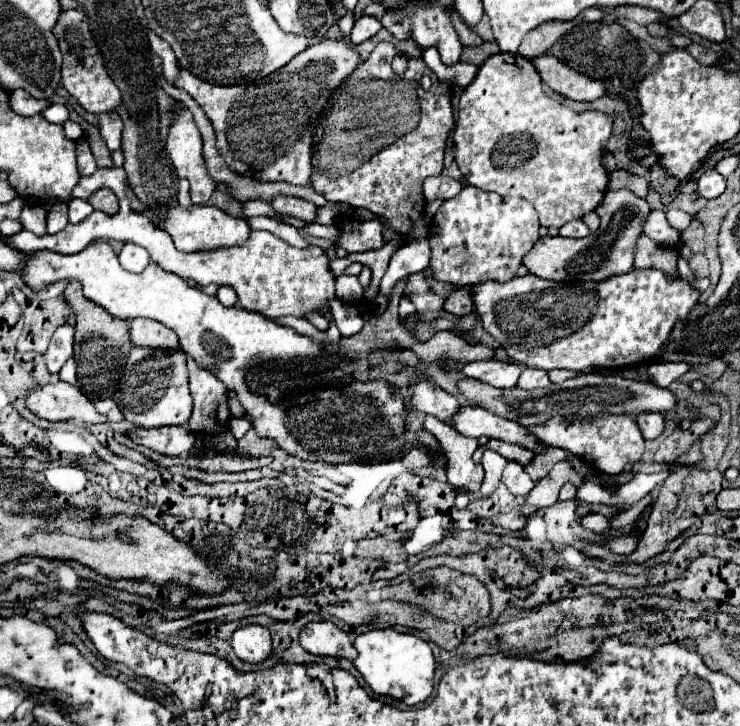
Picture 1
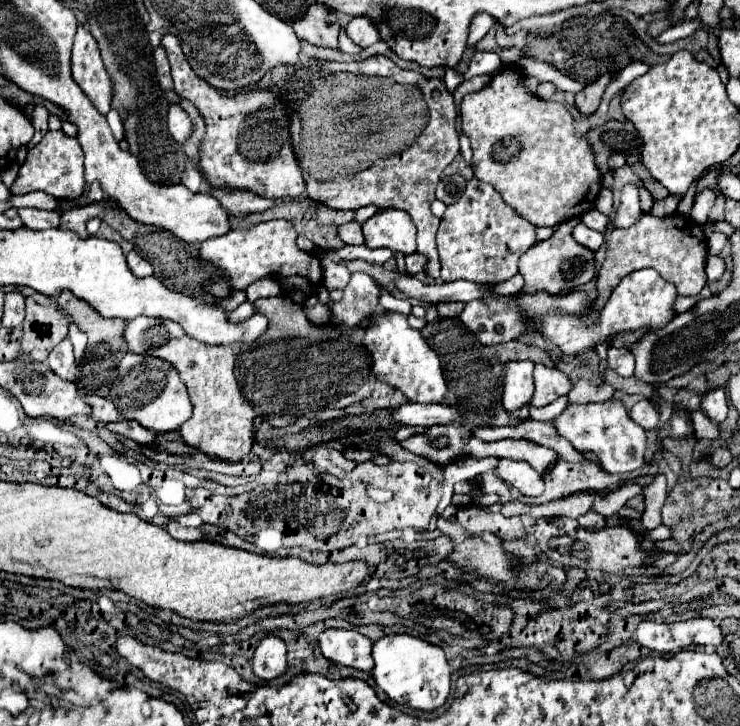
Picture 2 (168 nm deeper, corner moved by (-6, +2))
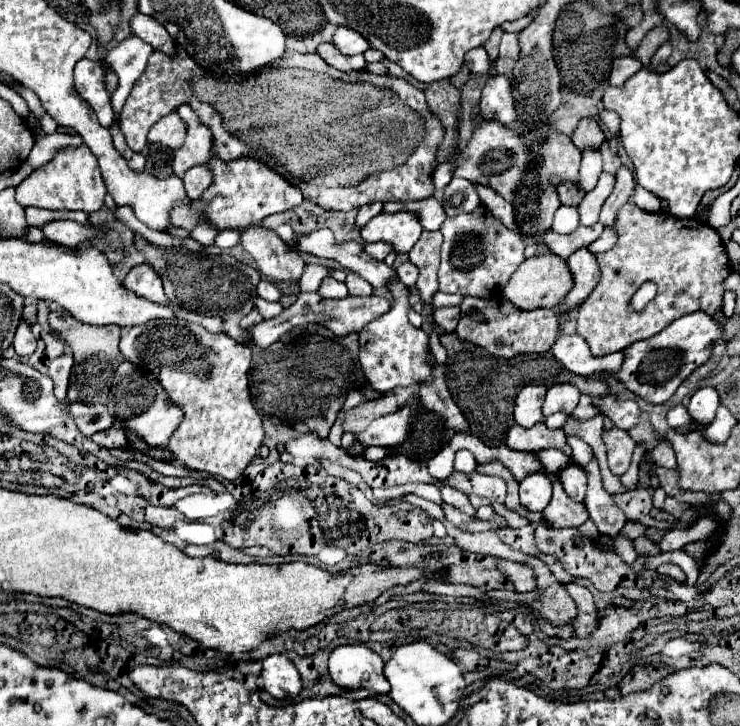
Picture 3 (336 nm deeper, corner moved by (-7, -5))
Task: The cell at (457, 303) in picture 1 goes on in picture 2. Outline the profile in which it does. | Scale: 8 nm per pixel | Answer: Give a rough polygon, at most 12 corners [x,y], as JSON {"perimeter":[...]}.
{"perimeter":[[463,302],[437,304],[437,312],[443,318],[457,318]]}

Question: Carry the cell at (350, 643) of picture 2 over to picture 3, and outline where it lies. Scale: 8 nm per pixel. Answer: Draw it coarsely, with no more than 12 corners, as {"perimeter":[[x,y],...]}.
{"perimeter":[[366,645],[336,647],[330,679],[390,693],[384,661]]}

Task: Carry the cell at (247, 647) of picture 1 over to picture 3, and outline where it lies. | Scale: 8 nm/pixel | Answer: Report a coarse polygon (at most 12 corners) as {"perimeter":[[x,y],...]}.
{"perimeter":[[286,655],[262,661],[262,685],[276,697],[296,697],[302,679]]}

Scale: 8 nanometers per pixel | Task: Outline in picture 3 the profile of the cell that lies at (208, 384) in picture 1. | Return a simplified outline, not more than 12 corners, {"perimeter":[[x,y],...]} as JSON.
{"perimeter":[[182,319],[122,335],[184,419],[168,449],[236,481],[264,439],[252,351]]}

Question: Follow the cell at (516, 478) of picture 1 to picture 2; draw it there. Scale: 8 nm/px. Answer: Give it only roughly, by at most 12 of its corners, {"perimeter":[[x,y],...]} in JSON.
{"perimeter":[[501,460],[497,476],[525,496],[543,492],[527,462]]}

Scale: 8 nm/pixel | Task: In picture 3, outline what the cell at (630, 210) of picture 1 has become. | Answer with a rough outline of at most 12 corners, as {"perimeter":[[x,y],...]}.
{"perimeter":[[558,255],[524,259],[502,295],[522,311],[556,307],[572,289]]}

